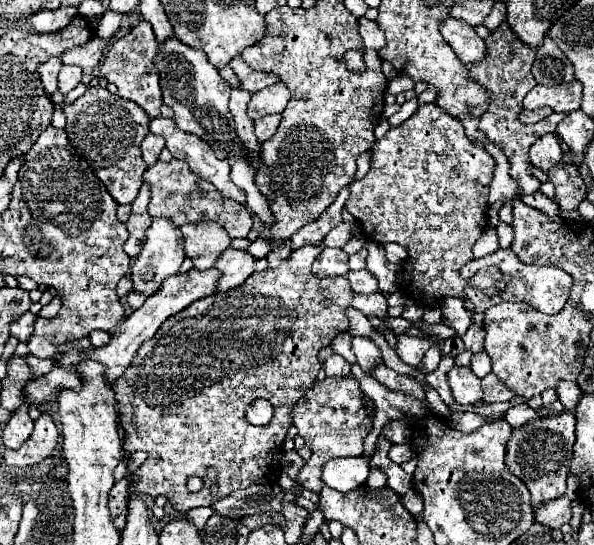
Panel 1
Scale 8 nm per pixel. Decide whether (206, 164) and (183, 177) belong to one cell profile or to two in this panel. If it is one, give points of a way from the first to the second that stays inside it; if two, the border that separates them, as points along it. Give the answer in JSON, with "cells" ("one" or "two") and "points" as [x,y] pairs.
{"cells":"two","points":[[173,157],[184,160],[192,172],[214,184],[216,190],[221,192],[226,198],[240,202],[240,204],[245,204]]}

